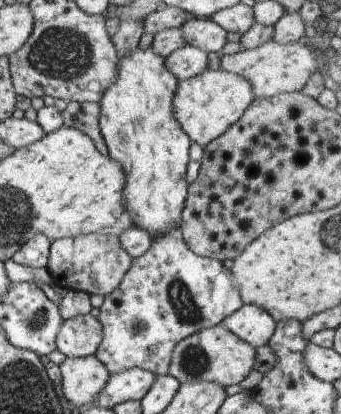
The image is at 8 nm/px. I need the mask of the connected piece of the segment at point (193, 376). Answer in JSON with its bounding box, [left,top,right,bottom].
[168,324,256,387]

